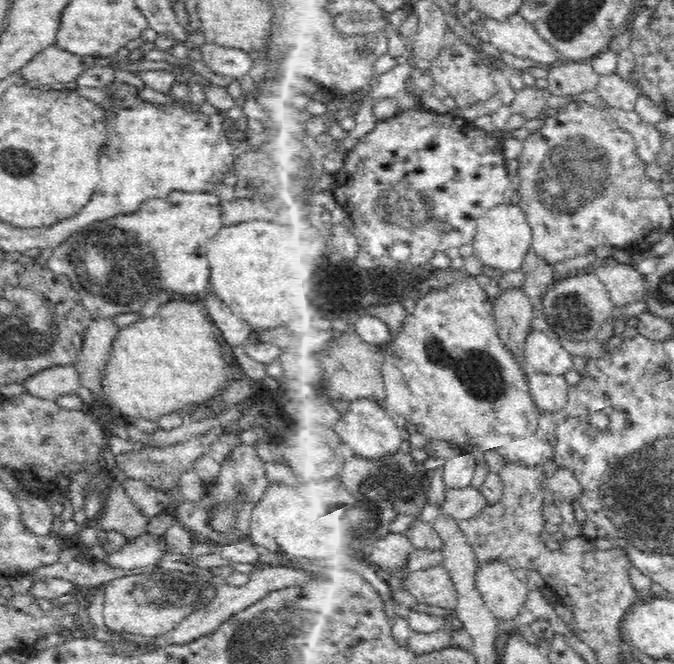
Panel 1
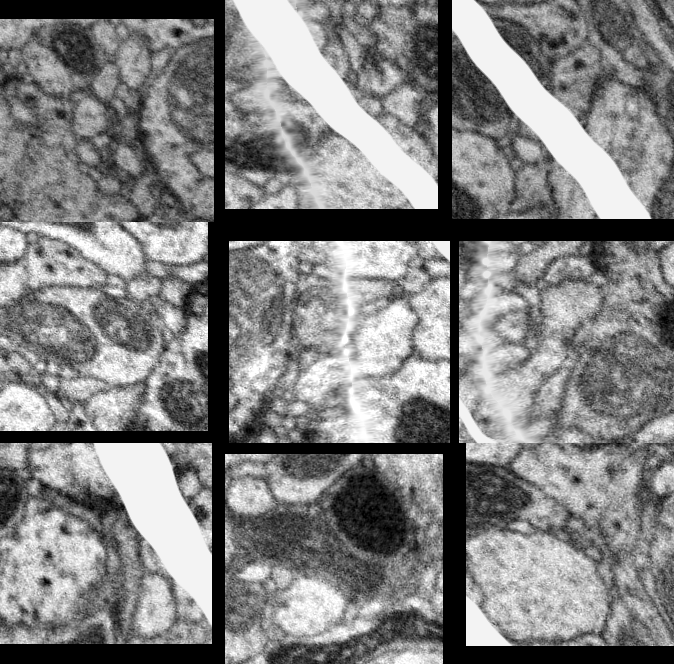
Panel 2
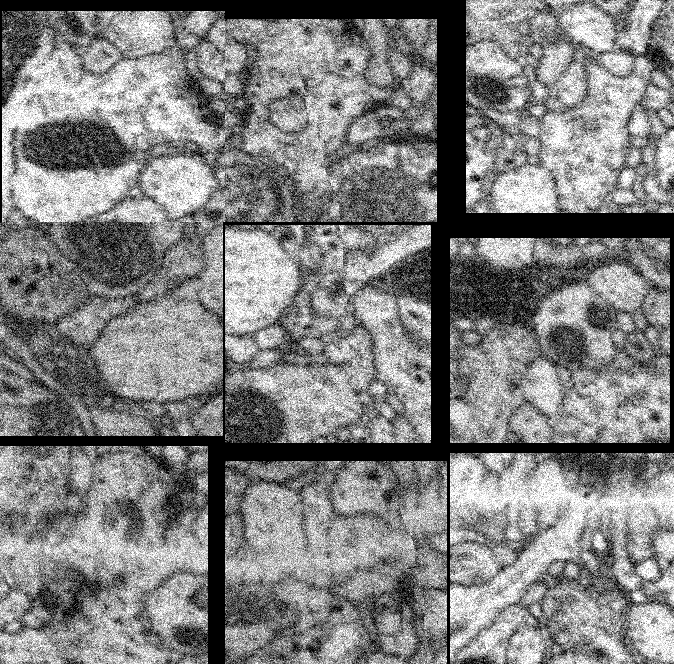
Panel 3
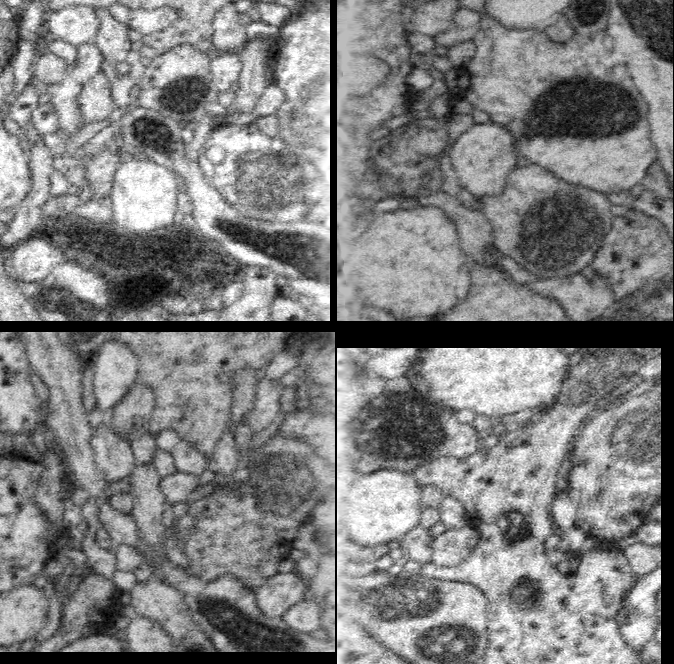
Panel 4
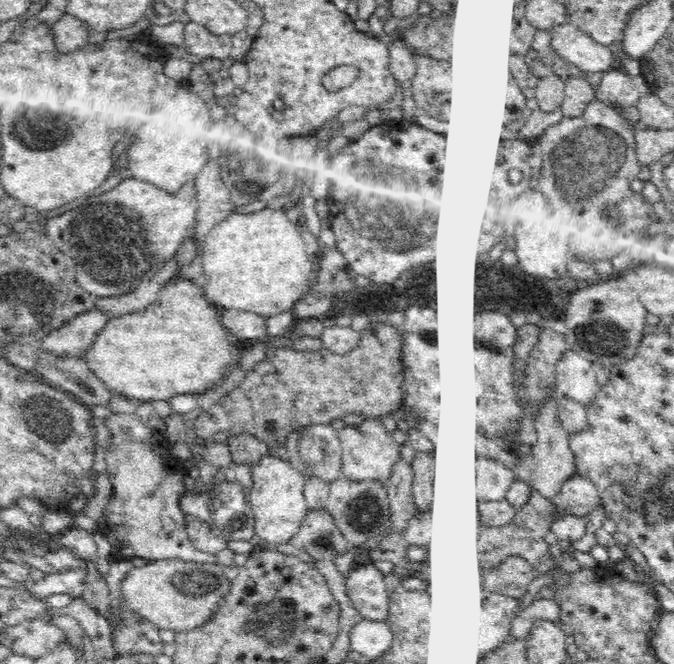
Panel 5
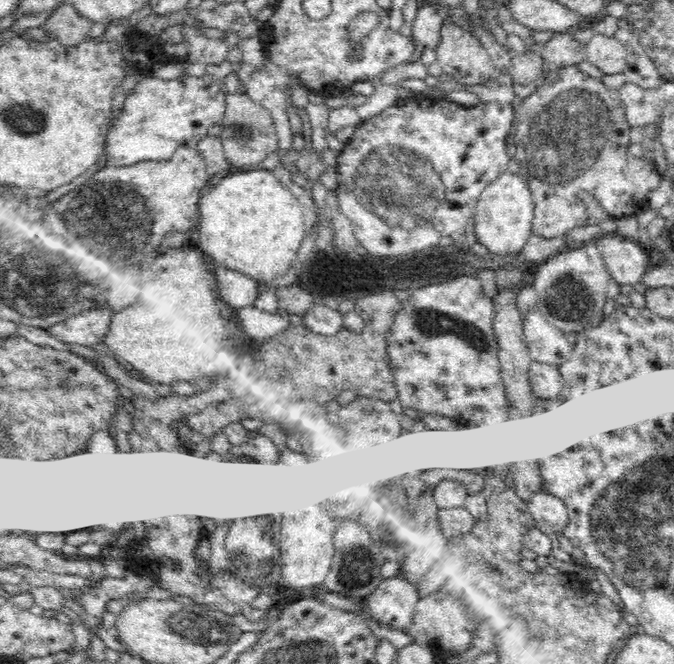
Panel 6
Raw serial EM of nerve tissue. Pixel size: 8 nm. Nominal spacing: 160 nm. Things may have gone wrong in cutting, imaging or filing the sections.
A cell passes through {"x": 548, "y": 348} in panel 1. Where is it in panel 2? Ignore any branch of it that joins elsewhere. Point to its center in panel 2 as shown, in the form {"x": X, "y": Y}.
{"x": 155, "y": 612}

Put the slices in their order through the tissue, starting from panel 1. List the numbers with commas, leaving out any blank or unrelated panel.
1, 6, 5, 3, 4, 2

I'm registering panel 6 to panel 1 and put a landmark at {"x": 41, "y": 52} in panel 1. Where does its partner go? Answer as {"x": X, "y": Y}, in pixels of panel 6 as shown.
{"x": 42, "y": 19}

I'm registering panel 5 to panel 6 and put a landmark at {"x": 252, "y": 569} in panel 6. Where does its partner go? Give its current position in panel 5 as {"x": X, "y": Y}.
{"x": 225, "y": 524}

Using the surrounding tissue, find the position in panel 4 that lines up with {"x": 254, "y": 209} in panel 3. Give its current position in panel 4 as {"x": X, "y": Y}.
{"x": 400, "y": 172}

